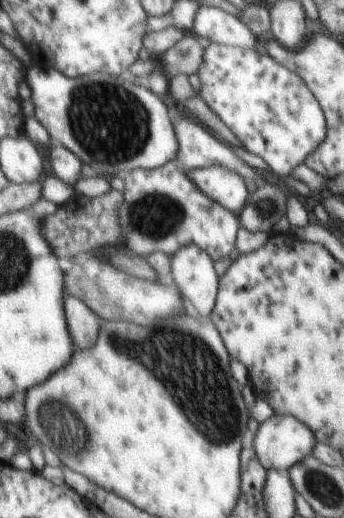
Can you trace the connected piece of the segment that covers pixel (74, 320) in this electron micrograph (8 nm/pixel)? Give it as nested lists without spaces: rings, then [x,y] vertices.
[[[67,297],[63,309],[67,311],[67,325],[71,327],[73,343],[79,349],[91,347],[91,343],[97,339],[101,318],[95,316],[93,311],[87,311],[85,305],[75,297]]]

